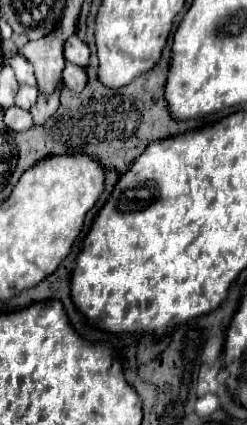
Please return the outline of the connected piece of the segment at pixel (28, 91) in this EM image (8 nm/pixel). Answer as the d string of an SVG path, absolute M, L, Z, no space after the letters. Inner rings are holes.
M20 86L18 94L16 94L16 106L24 108L24 110L30 110L36 104L36 98L38 98L38 90L36 88Z

